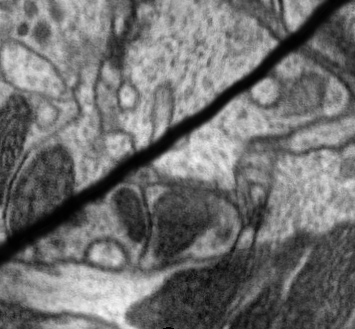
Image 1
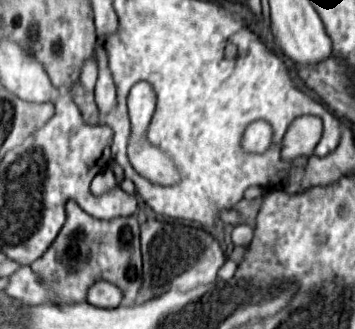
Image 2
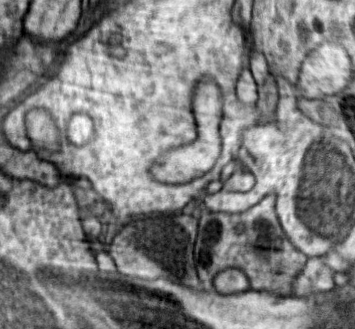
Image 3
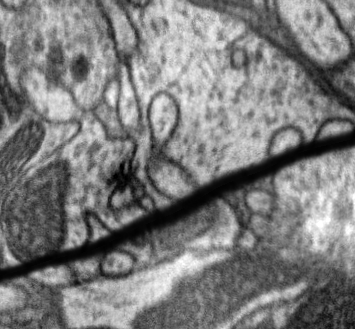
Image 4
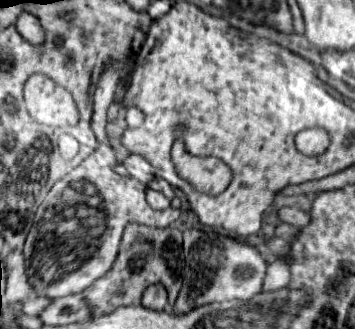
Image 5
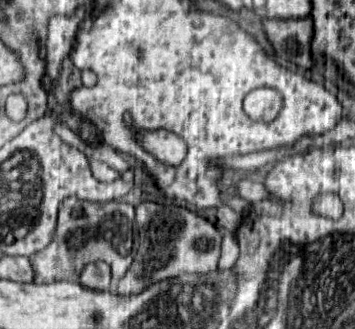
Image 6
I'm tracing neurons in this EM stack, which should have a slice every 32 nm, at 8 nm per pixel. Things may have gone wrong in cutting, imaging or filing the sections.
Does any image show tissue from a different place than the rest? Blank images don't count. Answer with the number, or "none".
none

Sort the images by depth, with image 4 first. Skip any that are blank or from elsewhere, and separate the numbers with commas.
4, 2, 3, 1, 5, 6

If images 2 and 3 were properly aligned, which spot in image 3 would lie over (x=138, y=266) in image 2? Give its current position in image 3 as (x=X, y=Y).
(x=197, y=253)

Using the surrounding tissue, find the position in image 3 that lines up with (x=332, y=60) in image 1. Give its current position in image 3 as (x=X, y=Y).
(x=14, y=95)

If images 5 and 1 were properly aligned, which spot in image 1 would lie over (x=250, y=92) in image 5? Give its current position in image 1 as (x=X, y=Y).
(x=226, y=69)

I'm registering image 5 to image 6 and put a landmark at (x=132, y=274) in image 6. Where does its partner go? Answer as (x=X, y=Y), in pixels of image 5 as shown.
(x=180, y=299)

